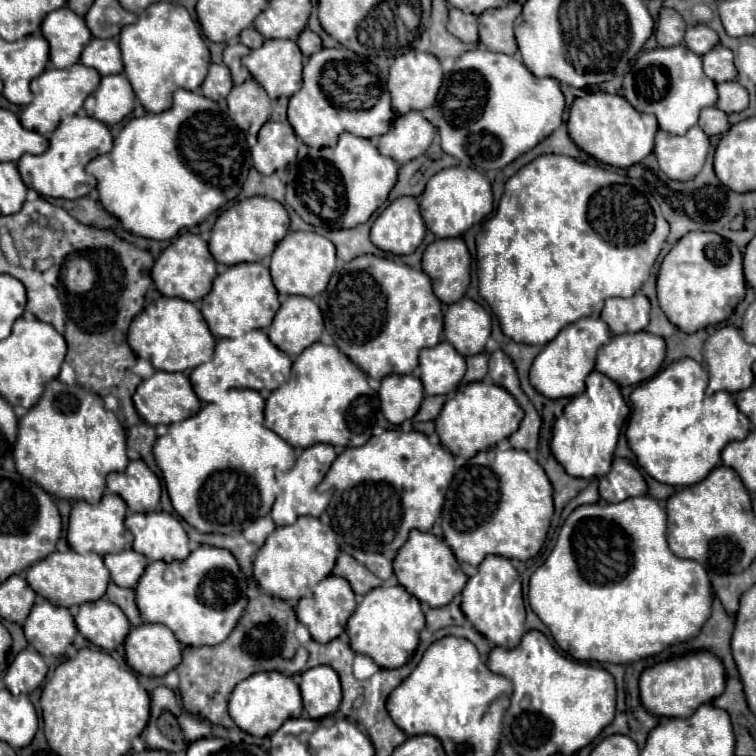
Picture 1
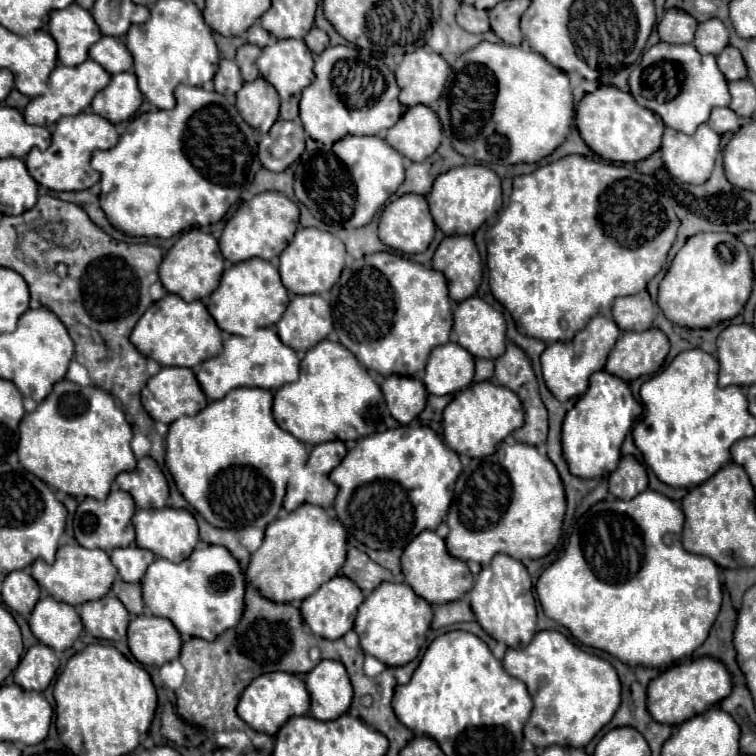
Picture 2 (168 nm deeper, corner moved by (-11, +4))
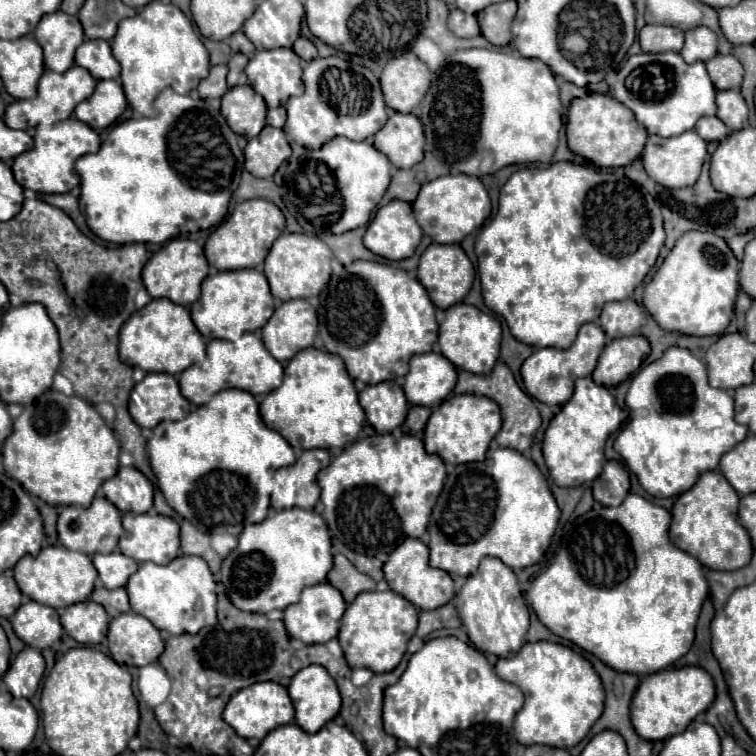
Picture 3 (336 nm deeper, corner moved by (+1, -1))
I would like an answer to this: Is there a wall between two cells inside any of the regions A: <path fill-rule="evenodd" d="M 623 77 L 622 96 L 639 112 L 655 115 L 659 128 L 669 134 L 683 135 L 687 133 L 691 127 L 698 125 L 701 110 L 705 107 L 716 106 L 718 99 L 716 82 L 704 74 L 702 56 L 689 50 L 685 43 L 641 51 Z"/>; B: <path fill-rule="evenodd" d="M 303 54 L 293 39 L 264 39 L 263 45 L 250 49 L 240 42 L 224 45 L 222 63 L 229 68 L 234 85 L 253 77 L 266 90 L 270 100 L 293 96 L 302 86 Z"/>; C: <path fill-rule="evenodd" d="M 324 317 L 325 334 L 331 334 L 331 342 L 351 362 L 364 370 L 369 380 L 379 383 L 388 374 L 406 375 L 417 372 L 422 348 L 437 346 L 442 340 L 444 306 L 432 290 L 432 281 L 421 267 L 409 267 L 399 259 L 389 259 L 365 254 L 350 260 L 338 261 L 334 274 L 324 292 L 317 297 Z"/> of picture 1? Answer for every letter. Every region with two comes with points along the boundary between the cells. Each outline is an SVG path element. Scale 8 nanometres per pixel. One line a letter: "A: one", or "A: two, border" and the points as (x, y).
A: one
B: two, border (251, 49), (242, 60), (251, 76)
C: one

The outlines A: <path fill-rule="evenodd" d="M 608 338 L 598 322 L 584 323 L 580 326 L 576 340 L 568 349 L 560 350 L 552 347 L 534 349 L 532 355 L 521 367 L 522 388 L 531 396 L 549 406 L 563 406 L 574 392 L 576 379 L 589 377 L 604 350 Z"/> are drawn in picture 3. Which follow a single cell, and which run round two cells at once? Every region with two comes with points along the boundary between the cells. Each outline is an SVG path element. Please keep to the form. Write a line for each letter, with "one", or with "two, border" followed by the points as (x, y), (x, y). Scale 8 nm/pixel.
A: one

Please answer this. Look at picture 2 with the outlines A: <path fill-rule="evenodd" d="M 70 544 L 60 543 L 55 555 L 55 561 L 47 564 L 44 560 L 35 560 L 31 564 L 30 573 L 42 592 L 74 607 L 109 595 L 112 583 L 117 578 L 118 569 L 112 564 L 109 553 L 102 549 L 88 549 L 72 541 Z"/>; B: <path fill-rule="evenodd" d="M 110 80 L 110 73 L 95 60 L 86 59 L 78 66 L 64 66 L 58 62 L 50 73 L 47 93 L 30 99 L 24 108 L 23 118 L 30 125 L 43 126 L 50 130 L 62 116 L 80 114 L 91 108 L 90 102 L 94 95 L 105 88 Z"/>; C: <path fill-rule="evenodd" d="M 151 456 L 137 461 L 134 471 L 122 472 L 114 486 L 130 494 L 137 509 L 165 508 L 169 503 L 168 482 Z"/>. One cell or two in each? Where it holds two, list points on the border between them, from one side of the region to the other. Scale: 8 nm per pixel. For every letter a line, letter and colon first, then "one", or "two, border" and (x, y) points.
A: one
B: one
C: one

